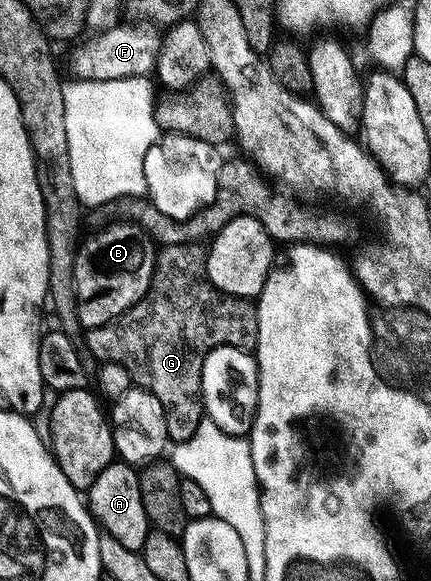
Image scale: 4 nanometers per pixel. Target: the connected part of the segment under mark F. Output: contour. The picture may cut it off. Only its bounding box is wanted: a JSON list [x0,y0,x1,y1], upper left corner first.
[72,21,162,81]

